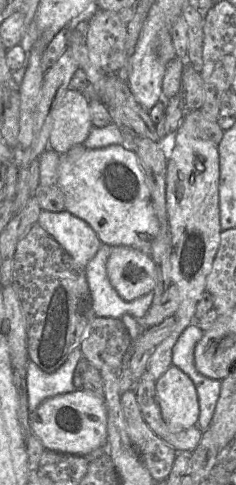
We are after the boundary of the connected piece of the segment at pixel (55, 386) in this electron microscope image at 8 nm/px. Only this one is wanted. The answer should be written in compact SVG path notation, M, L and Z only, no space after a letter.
M80 348L74 349L62 366L52 373L44 372L29 360L26 366L26 382L30 413L46 399L76 390L73 373L81 358Z

